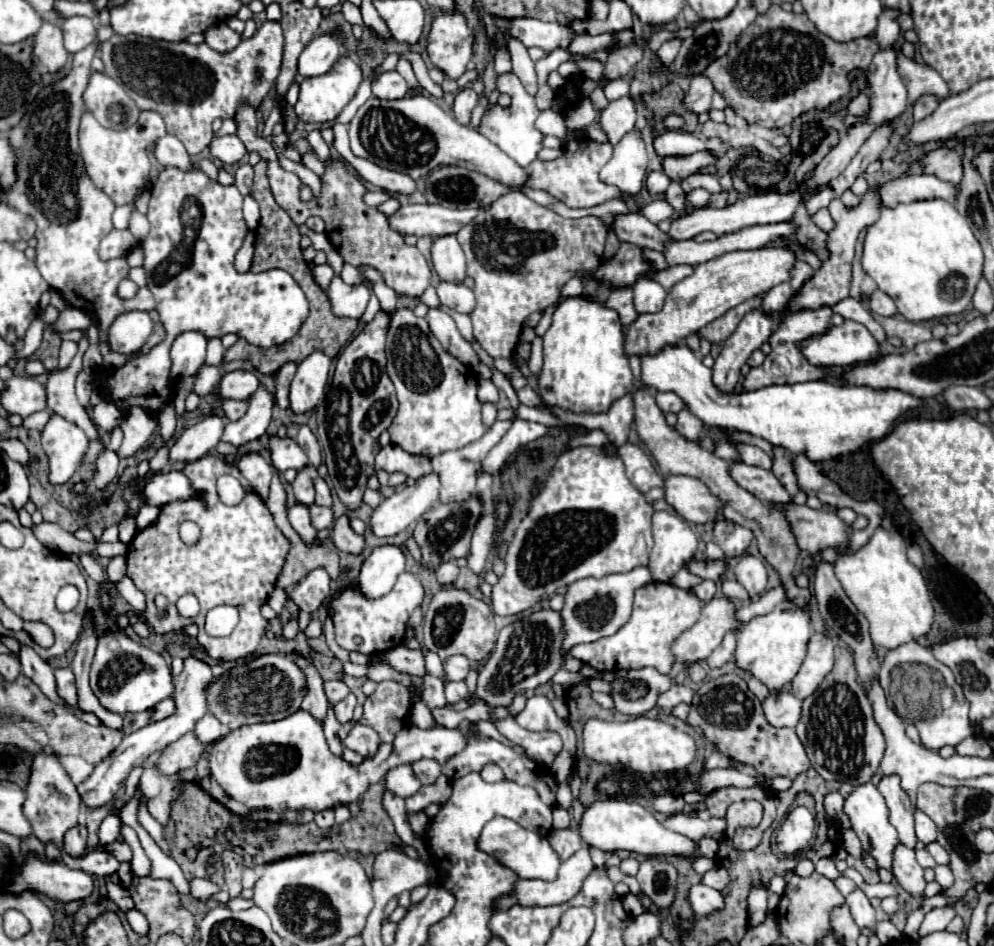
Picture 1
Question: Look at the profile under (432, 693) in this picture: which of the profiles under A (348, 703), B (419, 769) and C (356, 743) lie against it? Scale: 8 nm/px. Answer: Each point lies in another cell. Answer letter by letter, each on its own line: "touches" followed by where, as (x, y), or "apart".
A: apart
B: apart
C: apart

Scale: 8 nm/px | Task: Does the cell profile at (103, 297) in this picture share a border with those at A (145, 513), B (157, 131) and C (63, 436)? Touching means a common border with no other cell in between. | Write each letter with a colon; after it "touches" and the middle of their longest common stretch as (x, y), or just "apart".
A: apart
B: touches (85, 168)
C: apart

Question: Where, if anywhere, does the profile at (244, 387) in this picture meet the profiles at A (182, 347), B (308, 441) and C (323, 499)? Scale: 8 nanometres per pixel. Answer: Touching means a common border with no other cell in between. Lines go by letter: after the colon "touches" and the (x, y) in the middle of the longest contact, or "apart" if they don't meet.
A: apart
B: apart
C: apart

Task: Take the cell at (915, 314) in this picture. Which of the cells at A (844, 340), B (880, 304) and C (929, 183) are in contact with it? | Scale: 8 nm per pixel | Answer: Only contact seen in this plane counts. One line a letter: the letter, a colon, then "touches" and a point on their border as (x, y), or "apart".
A: apart
B: touches (889, 297)
C: touches (916, 200)

